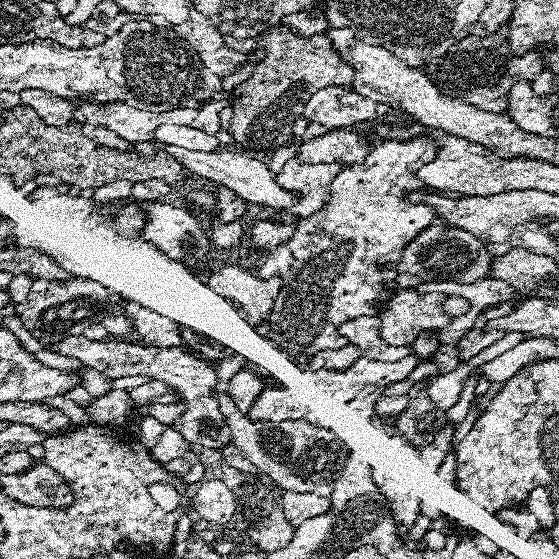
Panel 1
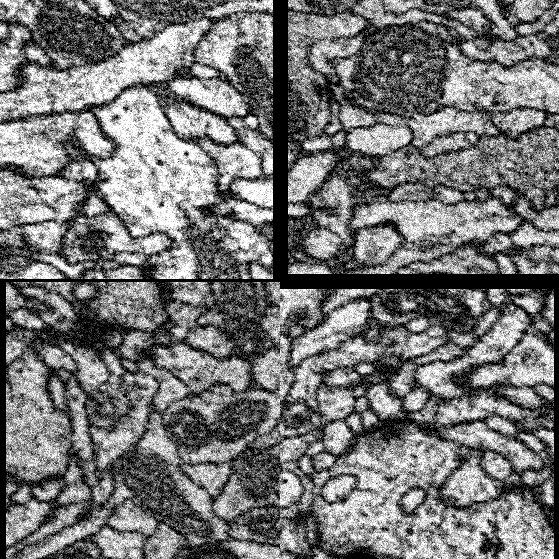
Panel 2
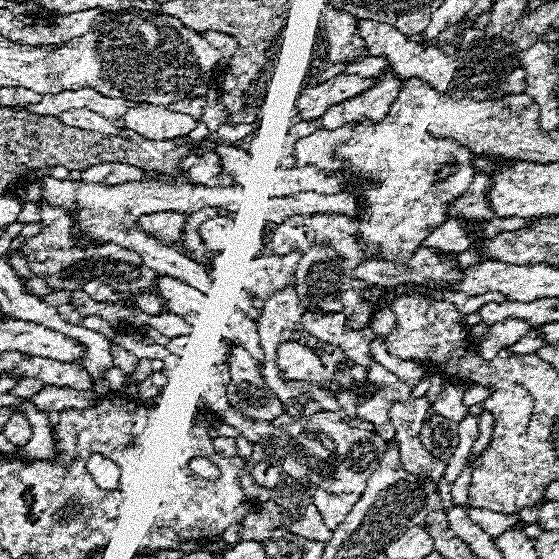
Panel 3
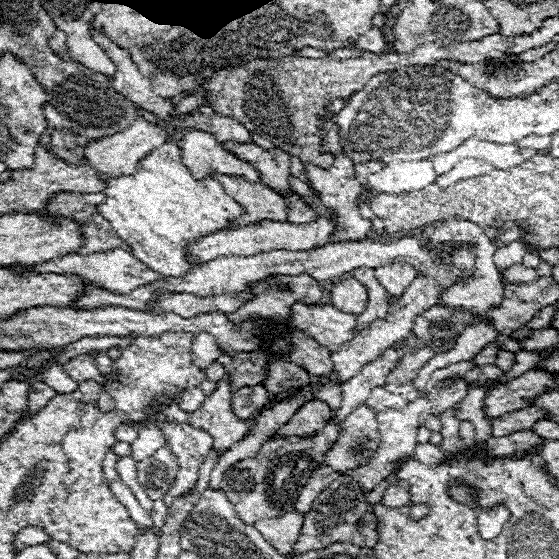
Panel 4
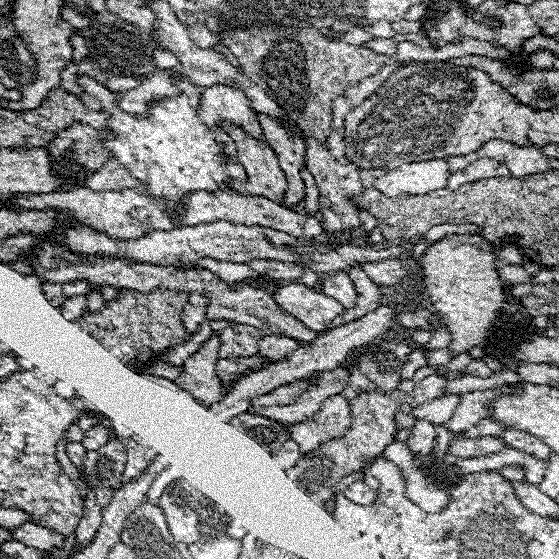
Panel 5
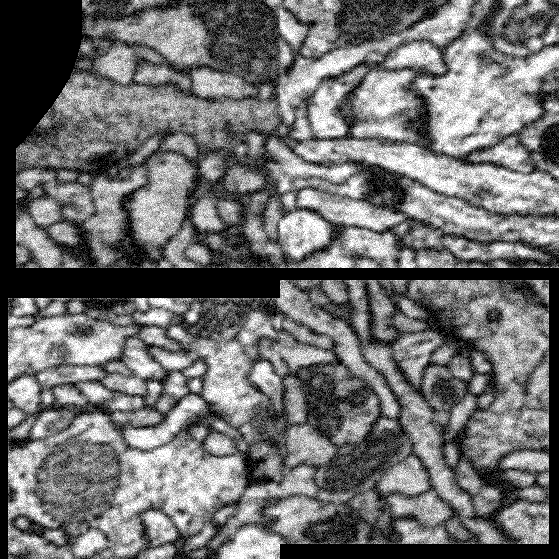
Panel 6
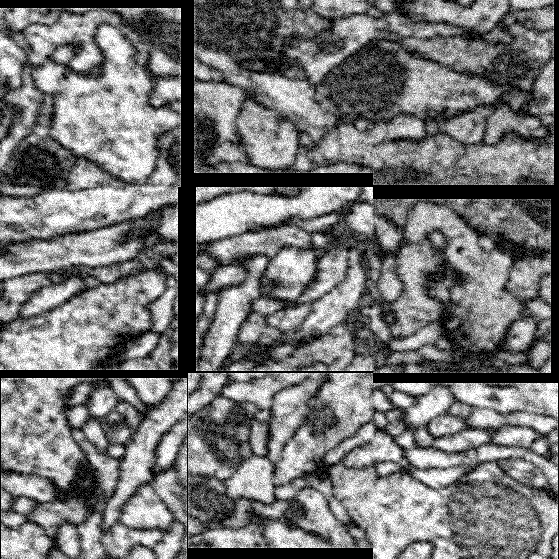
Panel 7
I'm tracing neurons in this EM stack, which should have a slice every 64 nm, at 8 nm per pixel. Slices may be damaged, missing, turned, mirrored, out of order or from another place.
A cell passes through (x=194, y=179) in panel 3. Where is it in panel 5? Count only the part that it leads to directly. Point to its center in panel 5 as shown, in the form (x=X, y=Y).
(x=338, y=181)

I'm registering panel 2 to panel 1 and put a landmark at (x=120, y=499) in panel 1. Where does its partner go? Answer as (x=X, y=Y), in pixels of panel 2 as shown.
(x=379, y=497)

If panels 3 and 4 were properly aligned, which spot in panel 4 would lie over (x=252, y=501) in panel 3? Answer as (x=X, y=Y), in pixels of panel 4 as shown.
(x=378, y=548)

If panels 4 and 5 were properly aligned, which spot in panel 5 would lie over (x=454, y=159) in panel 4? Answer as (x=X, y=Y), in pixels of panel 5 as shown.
(x=469, y=162)

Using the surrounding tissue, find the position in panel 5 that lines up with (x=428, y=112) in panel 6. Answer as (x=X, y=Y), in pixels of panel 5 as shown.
(x=202, y=150)

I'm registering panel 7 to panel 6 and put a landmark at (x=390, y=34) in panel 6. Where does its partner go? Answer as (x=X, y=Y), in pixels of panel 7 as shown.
(x=226, y=55)

